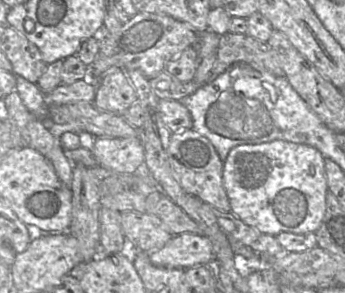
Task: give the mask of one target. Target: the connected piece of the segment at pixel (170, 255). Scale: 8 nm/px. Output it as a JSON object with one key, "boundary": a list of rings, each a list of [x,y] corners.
{"boundary":[[[182,233],[174,235],[164,247],[150,252],[149,258],[158,267],[187,270],[212,264],[215,252],[212,241],[205,235]]]}

